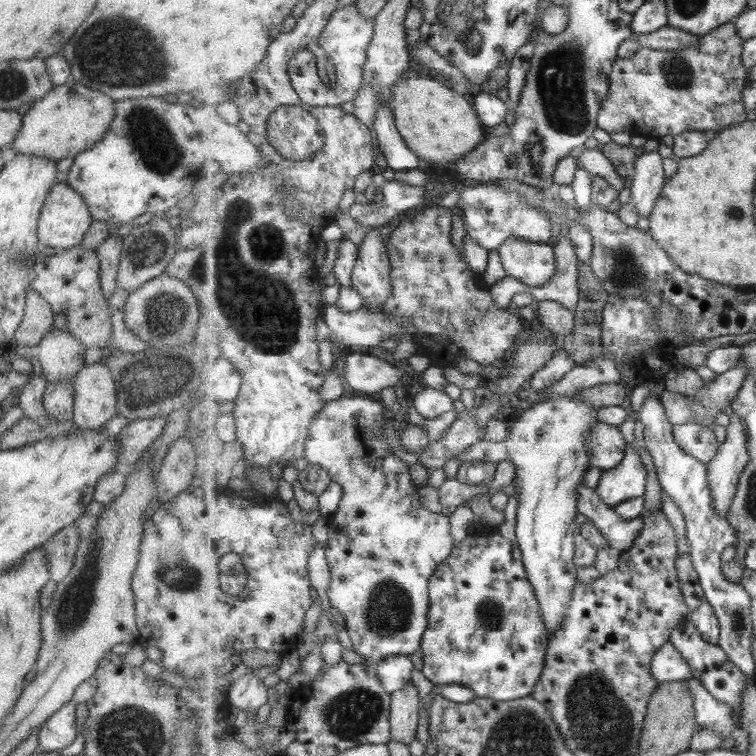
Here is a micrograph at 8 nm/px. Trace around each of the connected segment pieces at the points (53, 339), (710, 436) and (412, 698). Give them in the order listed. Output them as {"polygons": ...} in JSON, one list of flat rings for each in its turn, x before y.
{"polygons":[[[51,327,38,342,36,359,47,382,73,380,74,374,85,364,83,346,72,334]],[[692,421,675,425,673,436,675,443,684,452,707,466,715,459,721,447,713,429]],[[409,681,400,691,392,693,392,711,390,724,392,740,403,744,411,744,419,726,419,690]]]}

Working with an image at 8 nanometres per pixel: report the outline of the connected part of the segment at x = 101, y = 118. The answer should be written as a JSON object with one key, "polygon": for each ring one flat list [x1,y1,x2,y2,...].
{"polygon":[[69,79,60,86,55,85,21,116,21,126,10,142,10,149,16,154,32,154,45,160,74,157,103,136,113,115,113,99]]}

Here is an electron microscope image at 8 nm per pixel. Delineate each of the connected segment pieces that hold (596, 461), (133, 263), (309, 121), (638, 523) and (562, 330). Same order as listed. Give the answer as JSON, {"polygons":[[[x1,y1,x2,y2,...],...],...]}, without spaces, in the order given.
{"polygons":[[[597,421,590,430,587,447,591,465,603,472,620,466,629,444,623,440,619,427]],[[155,217,133,228,122,240,121,254,116,276,117,288,131,292,144,282,164,272,171,257,178,249,178,224,166,218]],[[281,106,277,108,268,120,268,139,283,158,295,162,313,160,315,154,324,148,326,134,319,126,317,118,301,106]],[[581,484,577,489,579,512,609,539,610,546,622,552,633,548,643,526,642,518,621,519,613,507,607,506,596,489]],[[554,300,540,301,536,312,536,321,540,327,550,330,557,336,567,336,575,330,575,314,560,302]]]}

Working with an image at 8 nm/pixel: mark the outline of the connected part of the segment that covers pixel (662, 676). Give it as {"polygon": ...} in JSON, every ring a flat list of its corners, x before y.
{"polygon":[[669,642,664,644,652,660,652,675,659,683,677,682,693,678,691,665,684,656]]}

